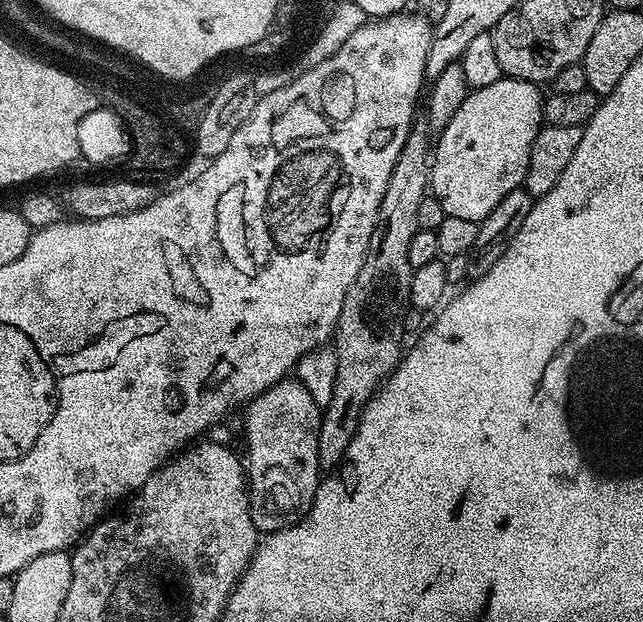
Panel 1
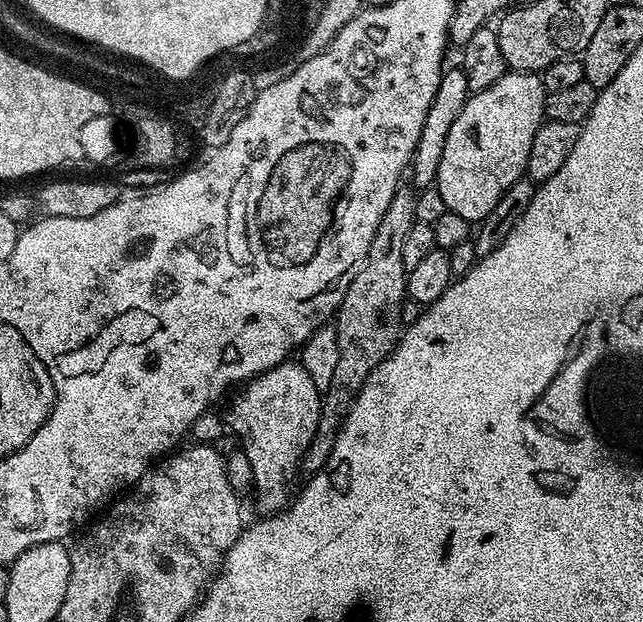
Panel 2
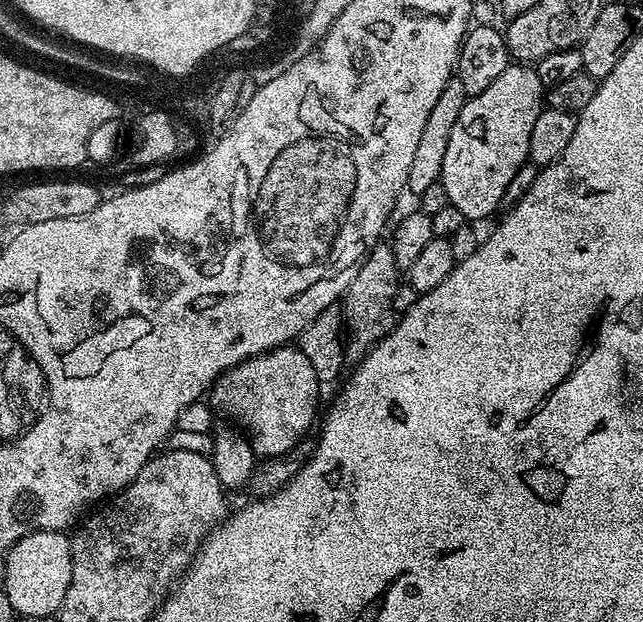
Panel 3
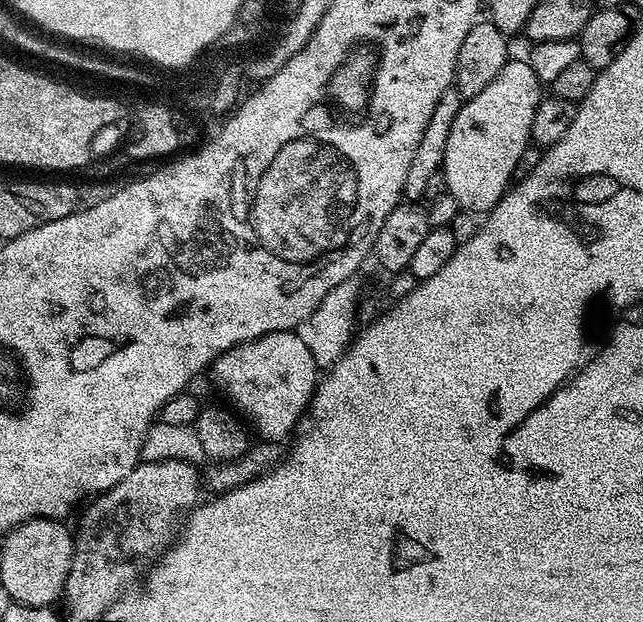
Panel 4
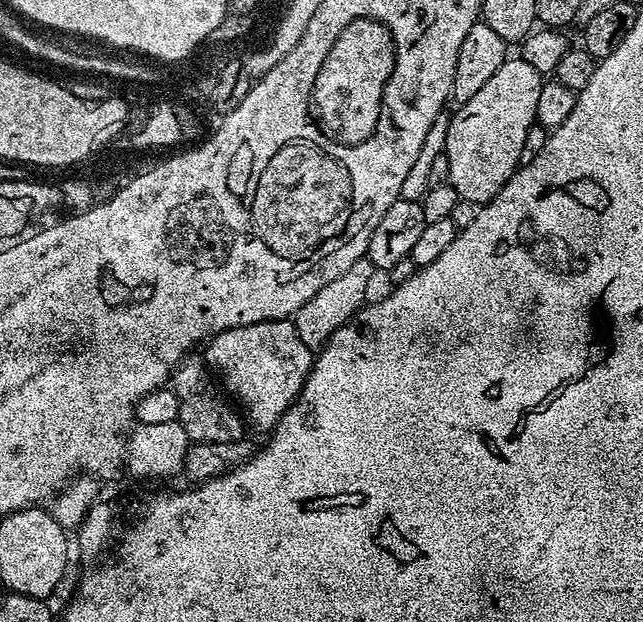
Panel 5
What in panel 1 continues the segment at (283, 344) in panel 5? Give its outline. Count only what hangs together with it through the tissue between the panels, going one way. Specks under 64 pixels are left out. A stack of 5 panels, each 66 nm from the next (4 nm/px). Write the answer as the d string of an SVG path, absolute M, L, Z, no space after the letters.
M295 378L279 380L262 394L248 401L244 412L244 432L248 435L248 460L246 456L246 483L248 505L252 511L254 526L261 533L277 532L297 524L314 502L314 494L322 479L320 466L320 430L322 408L310 398L310 390Z

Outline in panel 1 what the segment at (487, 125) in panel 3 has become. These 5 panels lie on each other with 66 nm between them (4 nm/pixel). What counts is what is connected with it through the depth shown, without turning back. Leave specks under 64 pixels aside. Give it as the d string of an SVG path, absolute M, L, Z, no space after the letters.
M501 78L491 86L469 91L450 126L439 133L430 160L430 192L442 202L446 216L481 221L510 194L521 187L530 166L534 138L544 124L541 89L525 80Z

